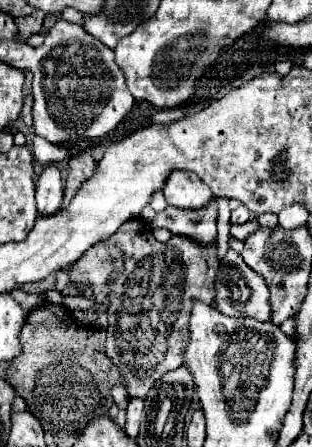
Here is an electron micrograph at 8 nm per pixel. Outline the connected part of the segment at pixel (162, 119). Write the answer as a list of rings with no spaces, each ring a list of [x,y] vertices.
[[[175,108],[175,110],[161,110],[161,112],[155,112],[151,122],[153,124],[171,124],[175,120],[179,120],[183,116],[183,108]]]

